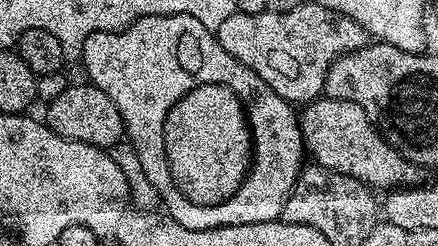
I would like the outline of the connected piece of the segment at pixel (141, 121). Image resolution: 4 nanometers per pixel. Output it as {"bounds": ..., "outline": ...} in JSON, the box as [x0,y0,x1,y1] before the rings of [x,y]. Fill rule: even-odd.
{"bounds":[81,16,305,230],"outline":[[[146,16],[137,18],[121,32],[94,32],[85,38],[81,49],[83,64],[87,67],[86,79],[100,88],[117,106],[123,119],[126,143],[137,154],[141,166],[145,169],[145,178],[157,190],[162,211],[173,222],[185,226],[185,230],[213,230],[225,226],[245,226],[257,222],[273,222],[283,215],[283,207],[305,167],[305,141],[299,128],[299,112],[292,101],[281,98],[277,90],[270,88],[260,76],[253,74],[249,66],[237,62],[225,46],[221,46],[218,35],[212,29],[201,26],[192,16]],[[205,84],[217,84],[235,93],[246,109],[247,122],[251,127],[251,140],[254,155],[244,181],[227,201],[219,205],[198,205],[190,201],[175,185],[170,173],[169,160],[166,158],[165,122],[170,108],[179,102],[188,92]]]}

